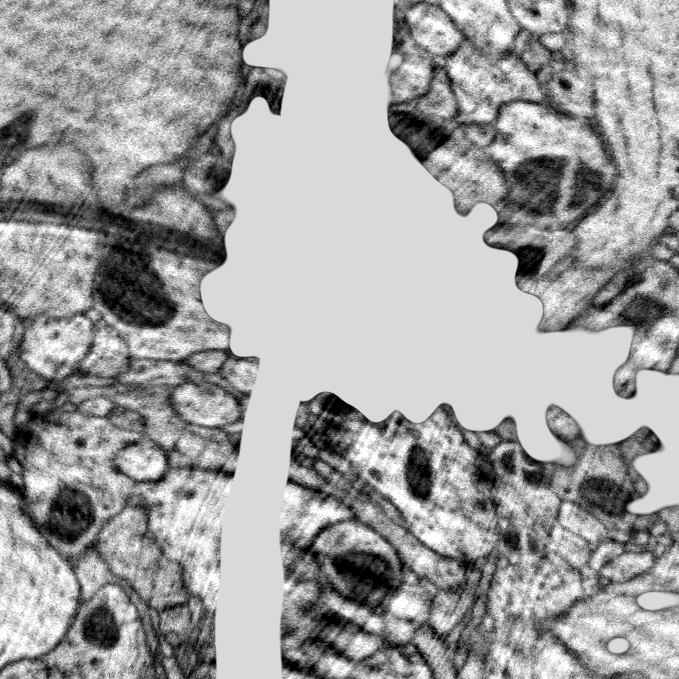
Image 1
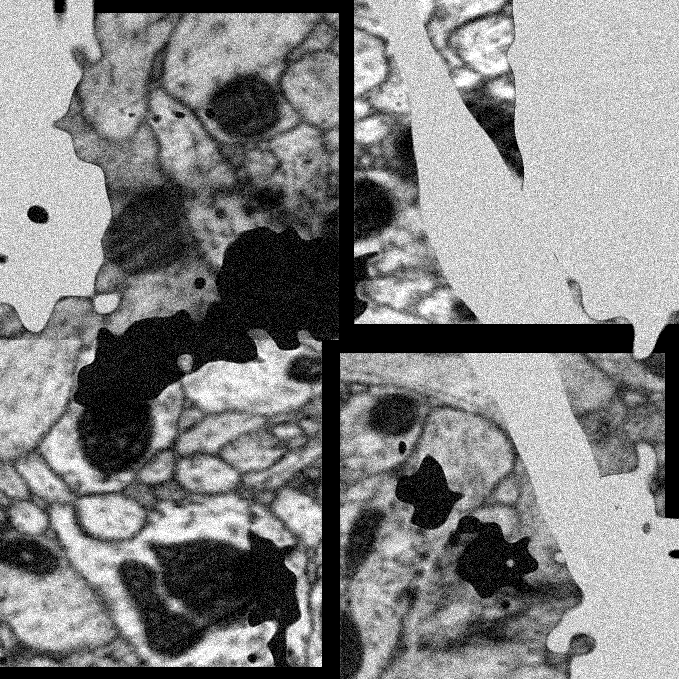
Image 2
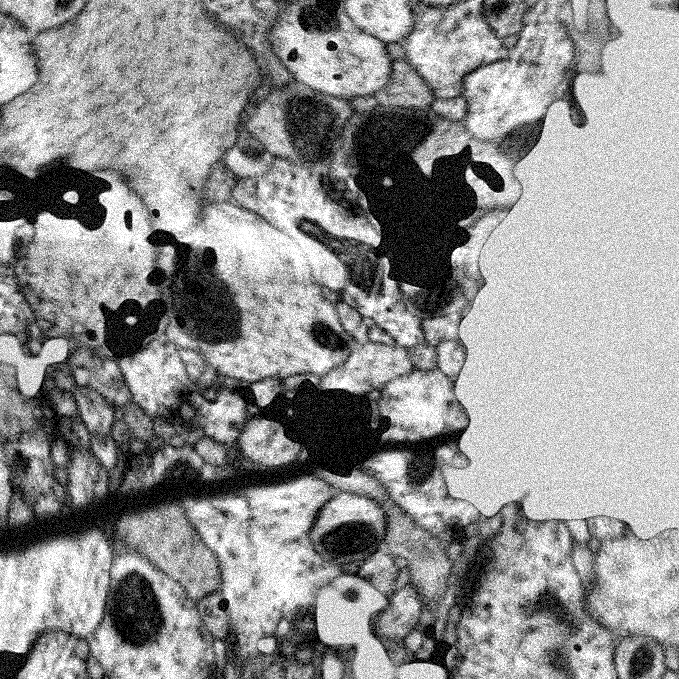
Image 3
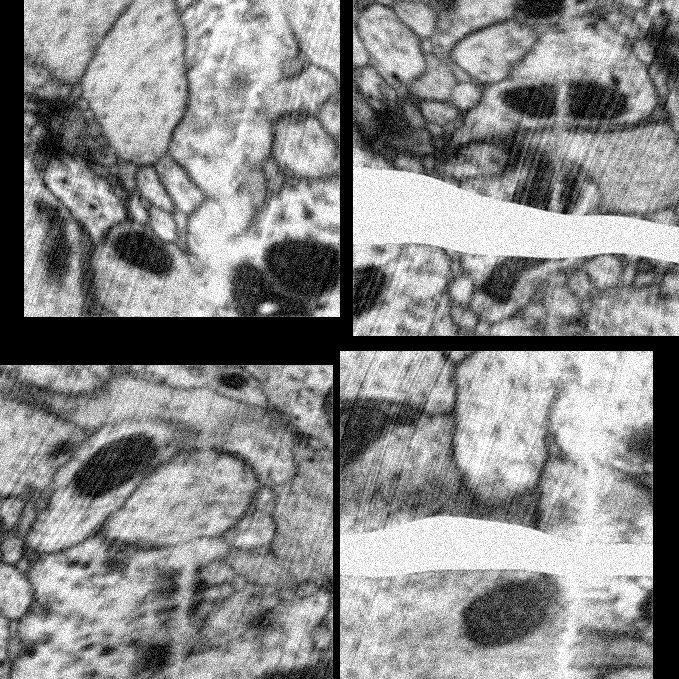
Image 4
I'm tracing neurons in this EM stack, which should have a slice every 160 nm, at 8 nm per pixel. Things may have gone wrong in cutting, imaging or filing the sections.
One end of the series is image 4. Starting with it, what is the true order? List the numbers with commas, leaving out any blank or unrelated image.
4, 2, 3, 1

